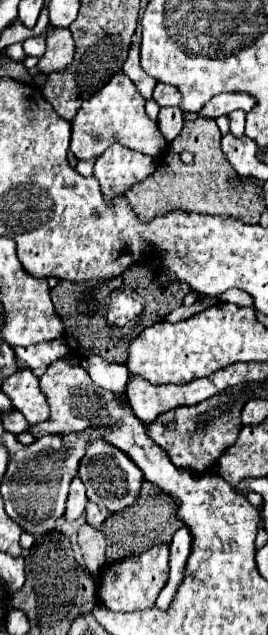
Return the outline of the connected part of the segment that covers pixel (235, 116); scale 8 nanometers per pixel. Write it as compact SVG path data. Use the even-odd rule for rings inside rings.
M233 111L229 113L231 119L231 133L235 137L243 137L245 135L245 111Z

